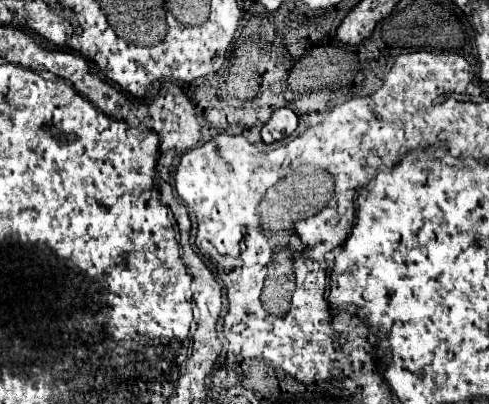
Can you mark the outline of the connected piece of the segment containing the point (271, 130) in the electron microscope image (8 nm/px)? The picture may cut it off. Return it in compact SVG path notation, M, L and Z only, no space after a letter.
M277 109L261 129L261 139L265 143L275 143L281 141L283 137L289 137L295 129L297 129L297 115L291 109Z

